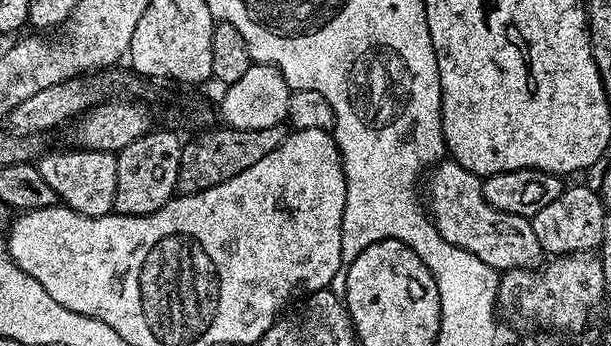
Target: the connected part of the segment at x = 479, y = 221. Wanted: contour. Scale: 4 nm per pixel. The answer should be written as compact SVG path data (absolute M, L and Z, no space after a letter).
M447 159L430 177L429 213L446 241L477 255L477 259L489 263L489 267L496 271L529 269L540 264L539 257L544 256L544 251L539 245L530 220L519 214L507 214L505 211L494 209L483 198L483 181L480 174L470 173L455 160Z

